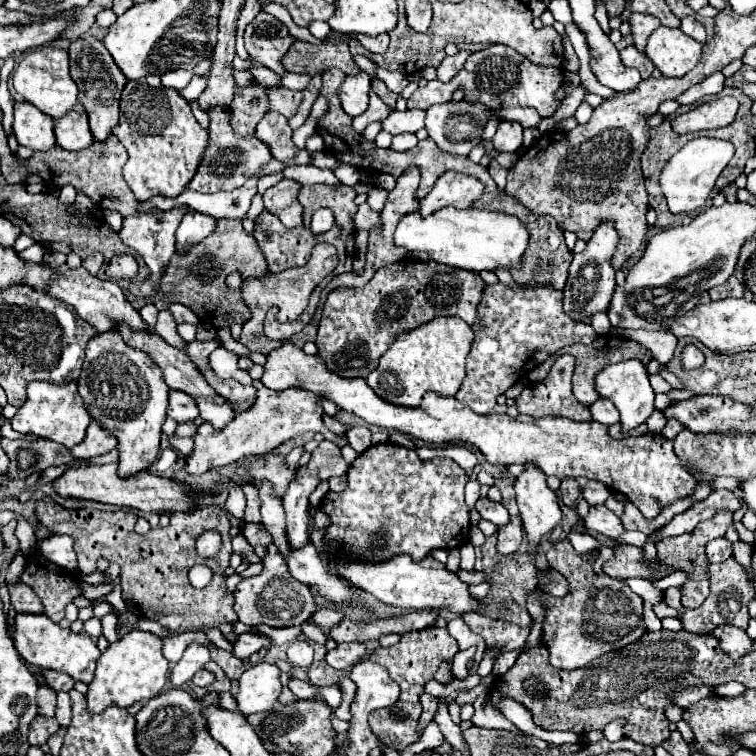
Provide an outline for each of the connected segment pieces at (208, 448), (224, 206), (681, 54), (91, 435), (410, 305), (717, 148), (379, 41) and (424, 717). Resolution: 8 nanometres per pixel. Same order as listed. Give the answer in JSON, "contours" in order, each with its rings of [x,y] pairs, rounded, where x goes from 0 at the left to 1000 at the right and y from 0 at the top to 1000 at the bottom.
{"contours":[[[[336,504],[336,515],[341,517],[339,533],[328,544],[315,546],[299,567],[283,570],[283,565],[278,565],[278,560],[267,560],[262,565],[259,575],[254,578],[257,594],[251,602],[243,604],[246,607],[246,623],[251,628],[267,628],[278,620],[312,612],[328,602],[354,599],[354,597],[365,594],[370,586],[381,583],[392,575],[407,573],[407,570],[426,573],[429,581],[443,586],[450,593],[460,587],[458,577],[446,577],[431,567],[431,562],[426,557],[429,544],[423,536],[423,530],[429,528],[426,522],[397,515],[397,512],[381,512],[376,517],[362,517],[362,515],[349,512],[344,504]]],[[[360,213],[352,216],[345,228],[331,235],[317,250],[310,250],[304,255],[291,253],[291,255],[280,255],[280,258],[270,258],[254,250],[246,250],[238,261],[221,262],[205,259],[192,267],[184,269],[183,278],[185,280],[198,280],[202,275],[216,279],[225,278],[238,271],[249,271],[257,279],[267,279],[272,284],[283,284],[283,290],[323,290],[331,274],[331,263],[340,255],[340,241],[344,234],[351,231],[365,231],[370,229],[376,221],[381,221],[373,213]]],[[[870,36],[857,57],[852,70],[881,102],[907,99],[926,78],[929,60],[910,46],[902,46],[899,38]]],[[[122,557],[116,562],[111,583],[95,594],[95,602],[101,607],[119,607],[127,602],[138,602],[148,594],[153,594],[153,578],[146,570],[140,570],[130,557]]],[[[532,343],[513,353],[505,353],[484,380],[444,380],[429,403],[429,414],[423,422],[418,459],[421,470],[429,475],[434,491],[450,499],[484,499],[489,491],[500,485],[500,475],[508,464],[526,448],[526,440],[540,440],[553,435],[556,430],[577,422],[577,419],[608,419],[619,430],[630,425],[630,406],[640,385],[640,372],[635,364],[627,364],[616,356],[590,353],[585,348],[553,345],[553,343]]],[[[926,181],[926,184],[907,189],[907,194],[899,197],[894,205],[889,205],[886,213],[876,224],[873,247],[884,266],[884,276],[889,282],[913,282],[929,274],[947,242],[947,234],[963,218],[968,205],[971,205],[971,192],[963,187]]],[[[463,46],[463,52],[476,54],[479,62],[484,62],[492,70],[508,70],[513,60],[513,46],[500,46],[500,49],[487,49],[487,46]]],[[[558,917],[554,926],[558,933],[558,946],[556,947],[553,967],[557,970],[566,956],[573,952],[579,938],[579,925],[565,917]]]]}

